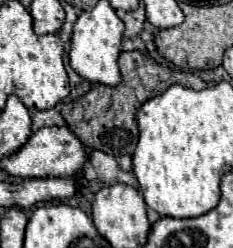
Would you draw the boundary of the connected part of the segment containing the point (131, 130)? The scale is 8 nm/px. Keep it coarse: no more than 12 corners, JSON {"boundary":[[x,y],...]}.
{"boundary":[[140,50],[118,58],[120,84],[62,106],[84,146],[134,152],[136,112],[174,82],[206,88]]}

